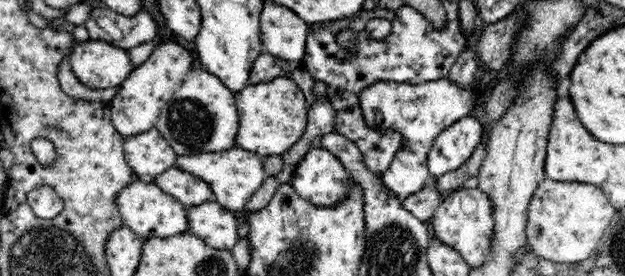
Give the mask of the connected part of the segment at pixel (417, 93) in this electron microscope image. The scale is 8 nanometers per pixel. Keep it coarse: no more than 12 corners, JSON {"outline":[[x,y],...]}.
{"outline":[[448,78],[376,81],[359,94],[366,126],[402,146],[381,176],[403,200],[430,178],[432,143],[468,116],[477,89]]}

